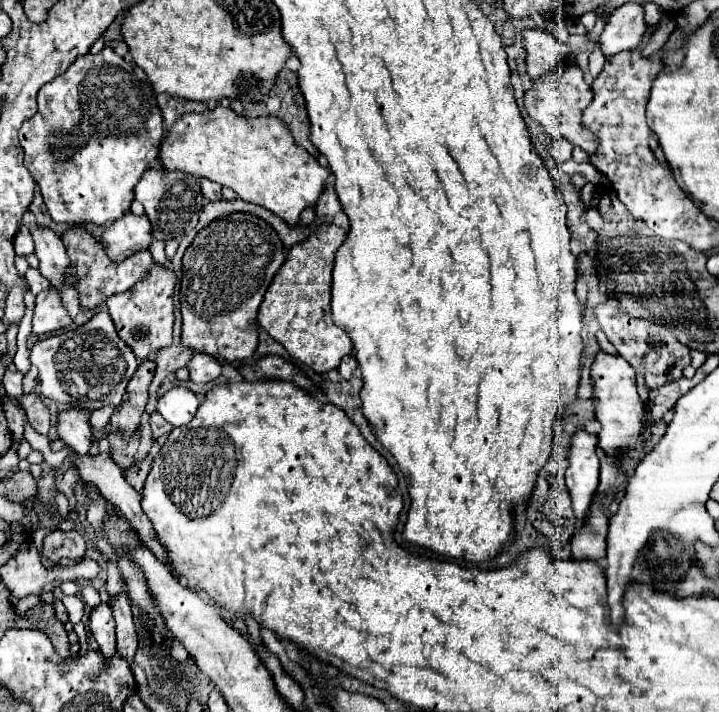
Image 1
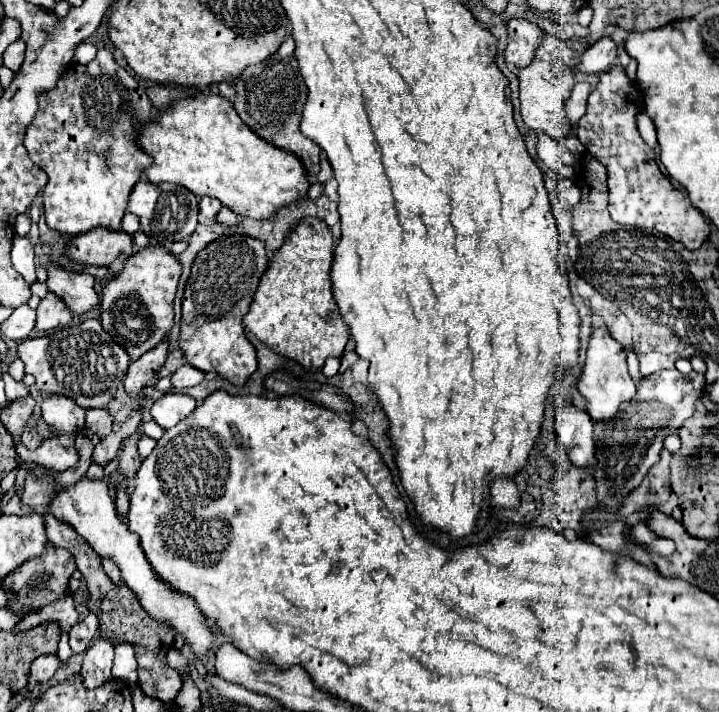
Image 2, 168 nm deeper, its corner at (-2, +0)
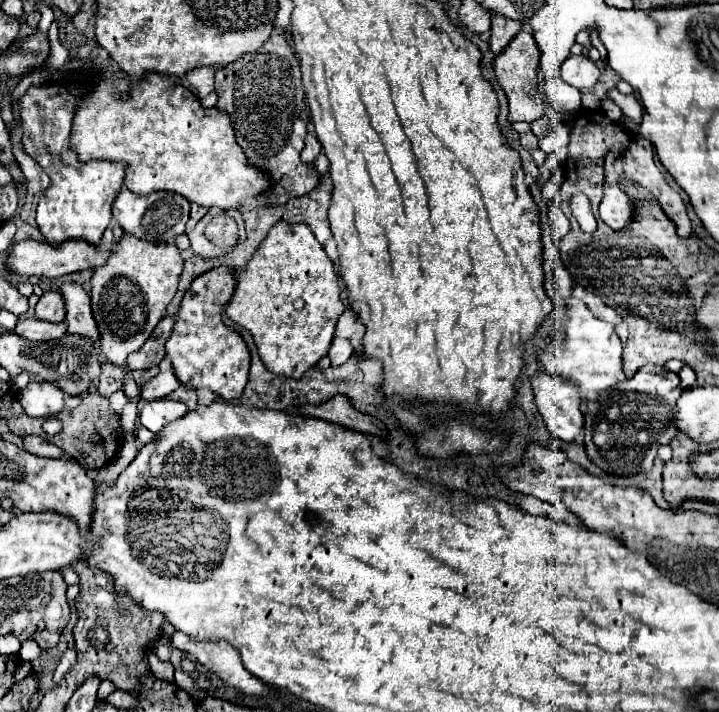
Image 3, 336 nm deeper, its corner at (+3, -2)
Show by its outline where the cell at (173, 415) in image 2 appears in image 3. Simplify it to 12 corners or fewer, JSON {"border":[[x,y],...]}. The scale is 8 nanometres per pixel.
{"border":[[162,398],[144,404],[140,422],[158,434],[188,412],[186,404]]}

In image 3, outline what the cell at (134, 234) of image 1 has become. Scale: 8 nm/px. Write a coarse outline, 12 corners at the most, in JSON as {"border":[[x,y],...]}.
{"border":[[22,240],[6,268],[18,276],[60,278],[104,266],[110,252],[82,240],[60,246]]}

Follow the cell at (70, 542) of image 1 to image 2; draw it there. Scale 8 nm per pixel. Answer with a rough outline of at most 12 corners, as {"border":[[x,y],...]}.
{"border":[[49,544],[9,574],[15,612],[43,608],[67,592],[73,554]]}

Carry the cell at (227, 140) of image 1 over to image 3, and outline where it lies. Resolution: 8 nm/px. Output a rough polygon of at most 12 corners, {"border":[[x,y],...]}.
{"border":[[102,78],[80,162],[126,162],[140,196],[238,208],[270,186],[232,122],[174,78]]}

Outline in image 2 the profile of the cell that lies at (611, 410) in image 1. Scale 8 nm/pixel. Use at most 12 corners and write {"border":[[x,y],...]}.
{"border":[[593,330],[579,392],[589,416],[613,418],[635,398],[627,354]]}

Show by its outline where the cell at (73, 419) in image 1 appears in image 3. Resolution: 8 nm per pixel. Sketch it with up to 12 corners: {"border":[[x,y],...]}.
{"border":[[28,382],[18,400],[28,416],[64,408],[66,394],[50,382]]}

